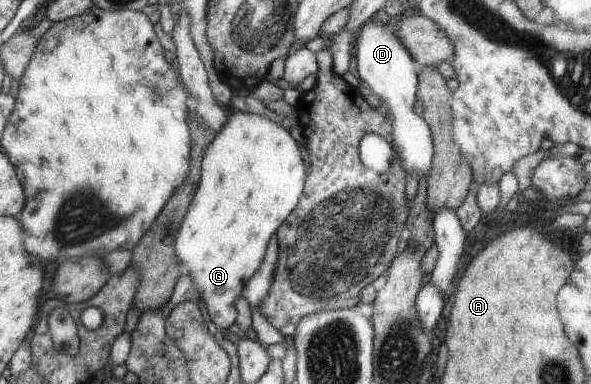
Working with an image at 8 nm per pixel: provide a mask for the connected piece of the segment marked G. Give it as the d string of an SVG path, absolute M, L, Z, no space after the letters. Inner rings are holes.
M235 111L227 118L201 158L200 182L174 239L175 255L180 266L178 271L190 275L212 322L225 332L226 338L232 344L235 344L239 337L227 333L226 330L236 321L236 300L241 296L246 280L258 268L268 239L297 206L304 192L302 184L305 184L306 177L300 148L292 140L288 130L268 117L245 111Z

